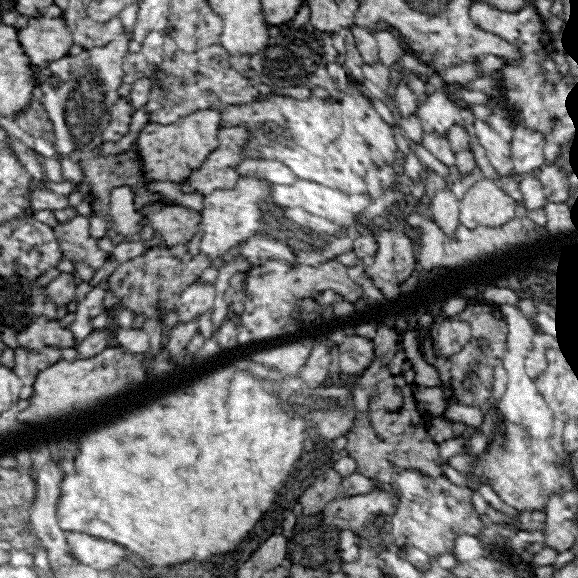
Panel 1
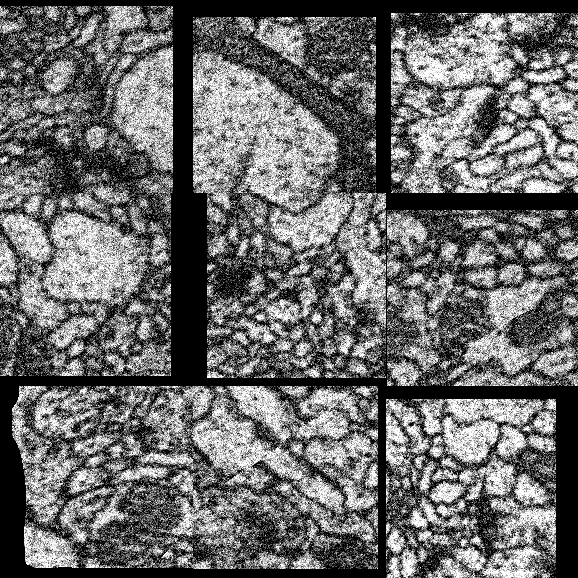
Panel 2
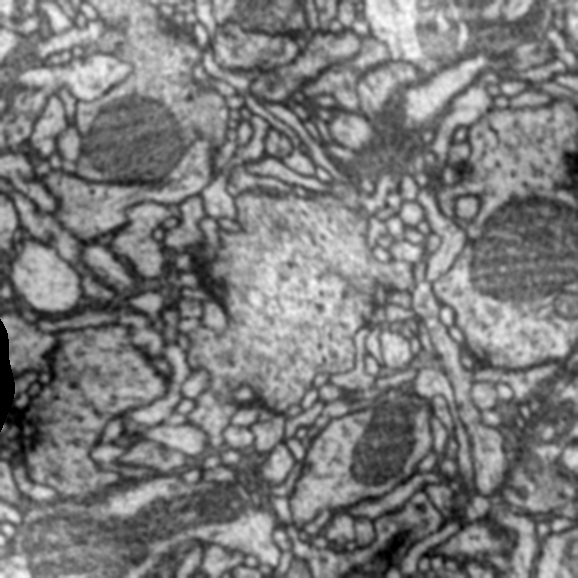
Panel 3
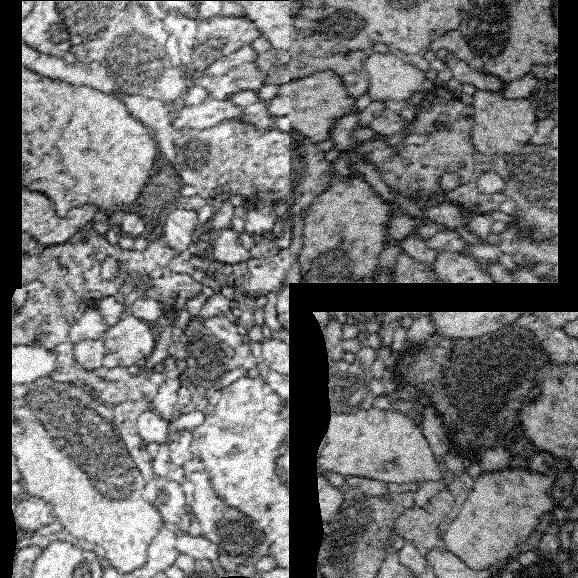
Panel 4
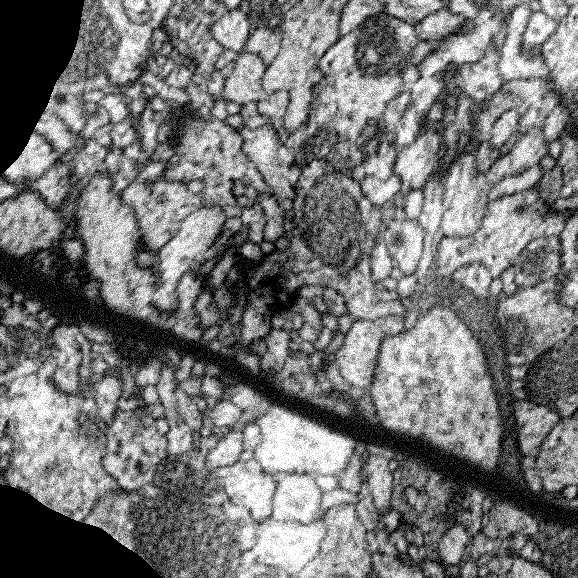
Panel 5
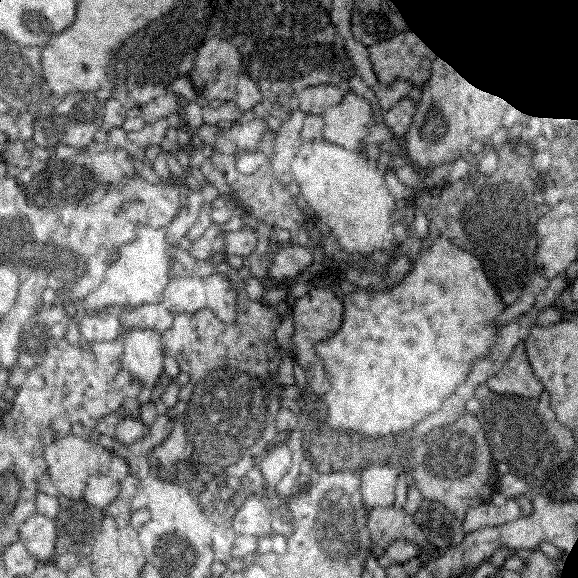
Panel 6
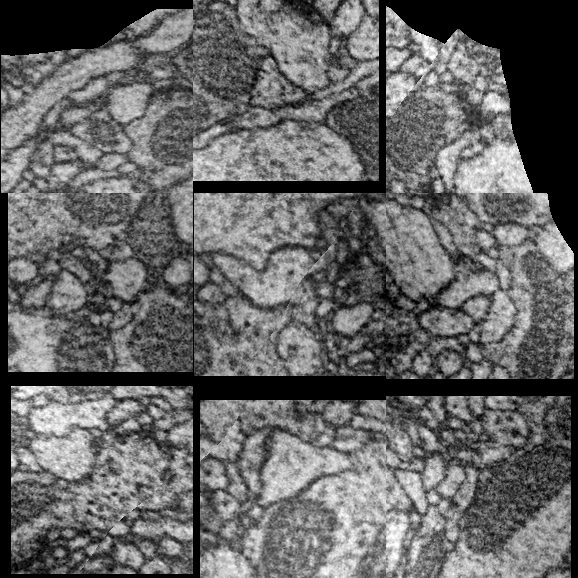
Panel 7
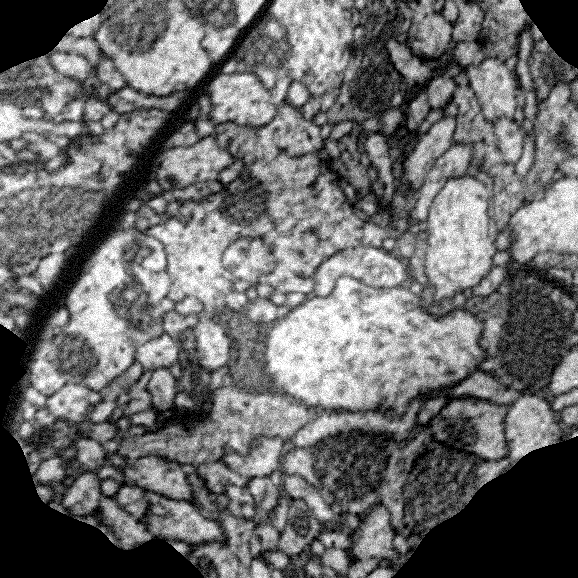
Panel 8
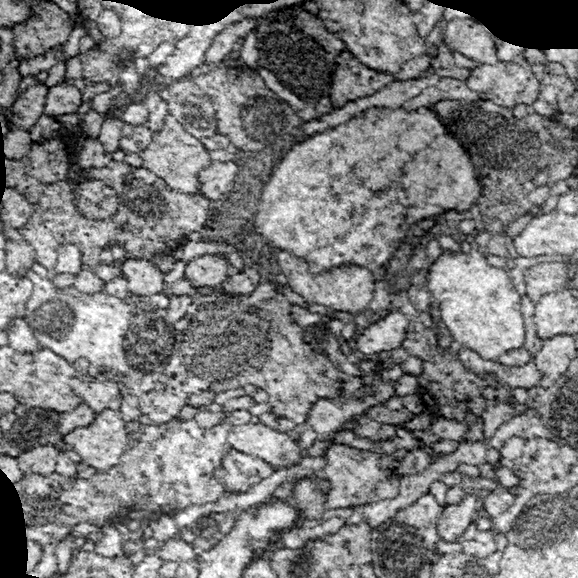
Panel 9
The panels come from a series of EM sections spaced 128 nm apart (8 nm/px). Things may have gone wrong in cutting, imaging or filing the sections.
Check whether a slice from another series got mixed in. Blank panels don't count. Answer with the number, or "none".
3

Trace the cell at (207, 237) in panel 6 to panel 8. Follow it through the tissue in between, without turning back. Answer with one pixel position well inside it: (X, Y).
(305, 135)

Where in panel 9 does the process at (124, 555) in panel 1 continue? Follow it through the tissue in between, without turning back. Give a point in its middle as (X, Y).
(449, 89)

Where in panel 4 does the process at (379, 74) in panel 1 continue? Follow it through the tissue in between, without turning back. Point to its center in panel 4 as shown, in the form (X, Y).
(399, 227)

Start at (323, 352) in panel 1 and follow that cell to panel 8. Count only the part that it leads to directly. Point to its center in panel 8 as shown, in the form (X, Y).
(295, 203)

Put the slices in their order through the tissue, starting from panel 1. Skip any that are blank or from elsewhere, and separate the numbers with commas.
1, 2, 5, 9, 6, 7, 4, 8

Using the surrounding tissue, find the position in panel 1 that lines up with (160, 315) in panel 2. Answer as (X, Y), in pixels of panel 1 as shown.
(158, 319)

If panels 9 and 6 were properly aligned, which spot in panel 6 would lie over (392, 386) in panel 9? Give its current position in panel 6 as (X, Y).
(237, 240)

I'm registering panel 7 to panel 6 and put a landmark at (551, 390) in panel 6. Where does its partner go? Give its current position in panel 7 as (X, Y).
(270, 50)

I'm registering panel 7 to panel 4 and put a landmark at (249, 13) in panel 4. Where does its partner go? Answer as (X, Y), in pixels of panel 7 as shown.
(58, 101)

